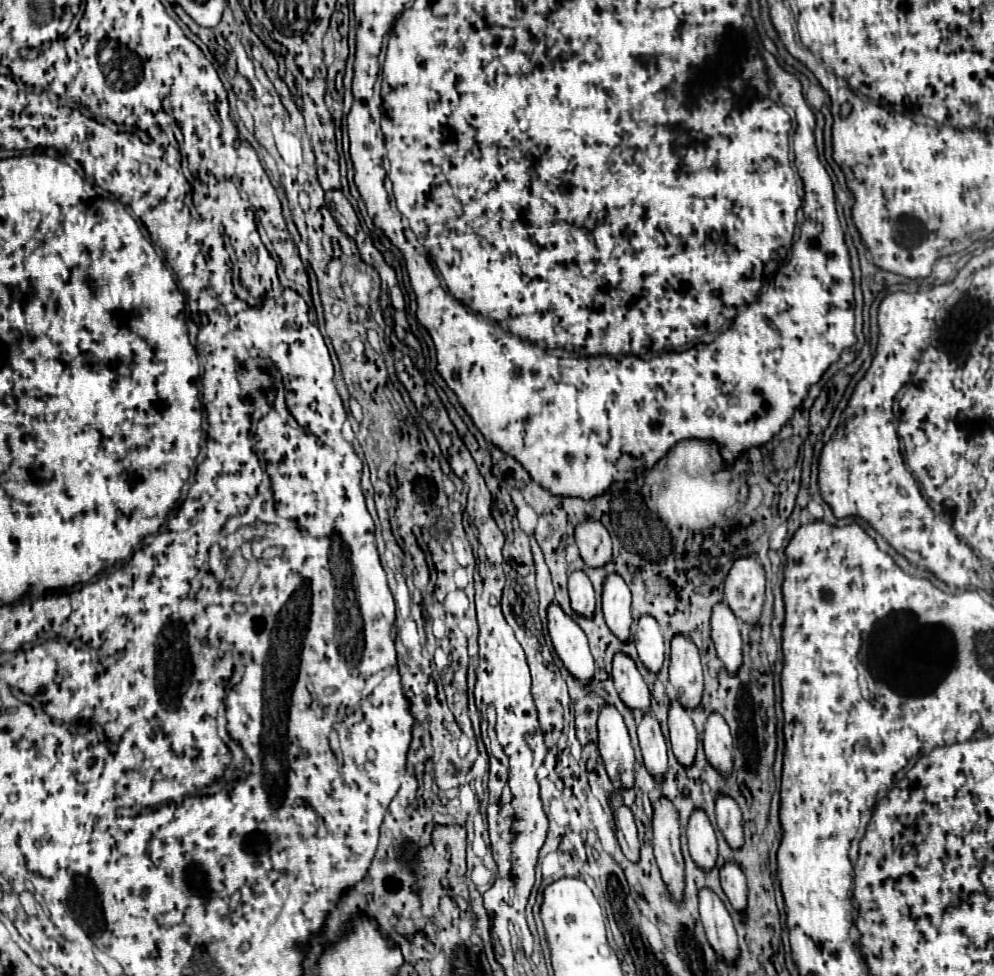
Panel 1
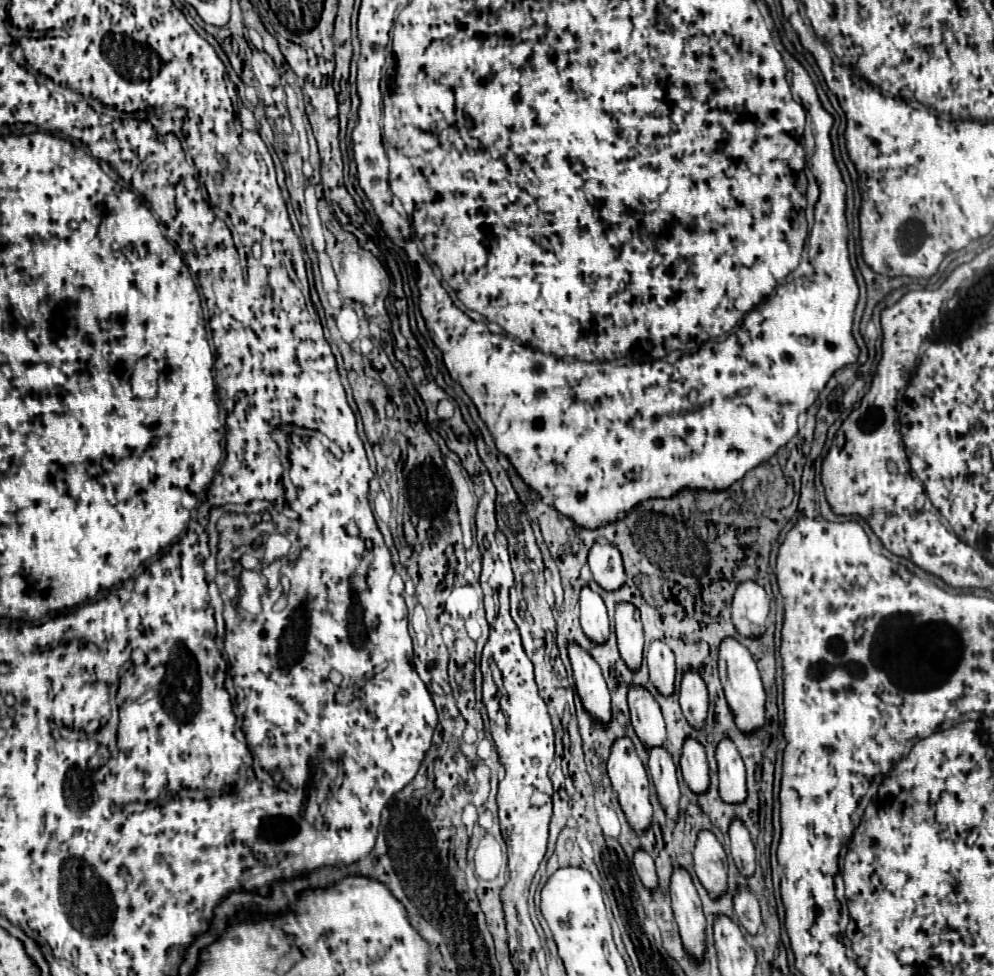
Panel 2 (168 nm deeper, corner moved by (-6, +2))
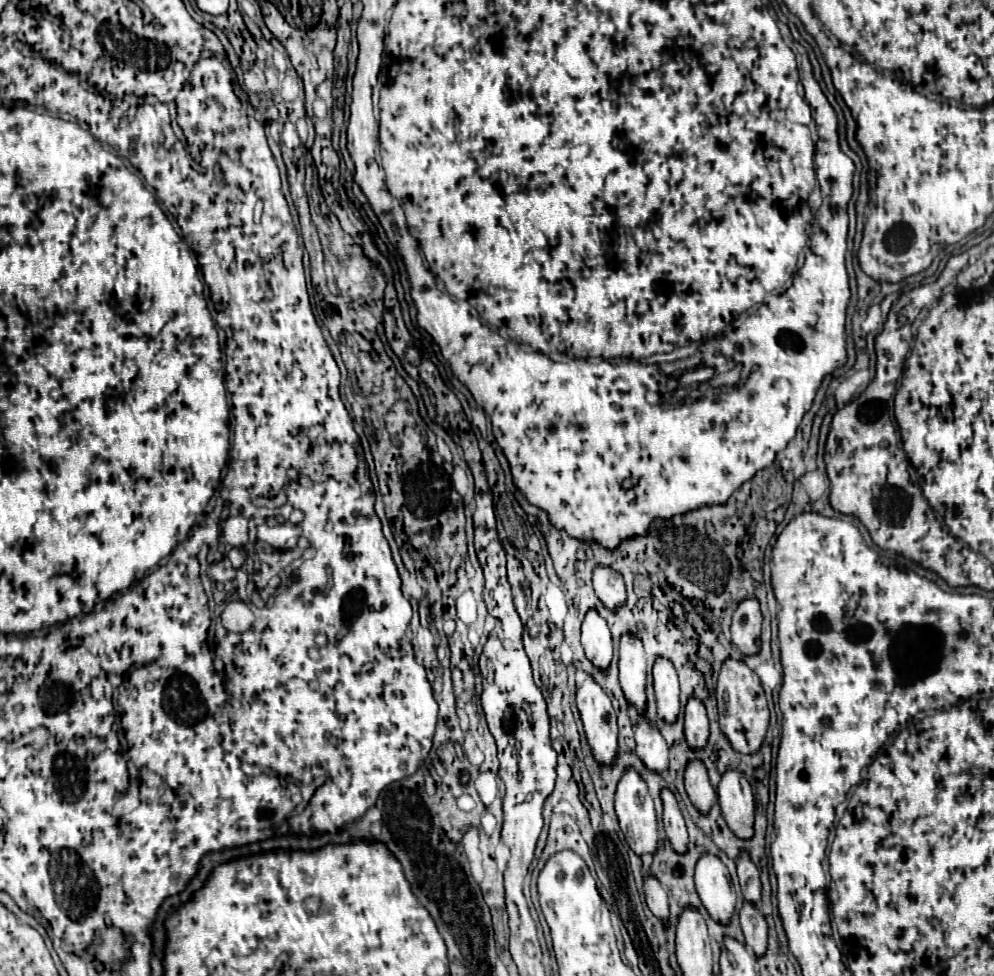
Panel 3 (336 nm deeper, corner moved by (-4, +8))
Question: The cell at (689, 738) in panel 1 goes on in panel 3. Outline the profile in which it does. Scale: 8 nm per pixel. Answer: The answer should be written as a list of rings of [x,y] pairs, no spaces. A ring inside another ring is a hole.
[[[700,759],[688,761],[686,771],[684,771],[684,785],[686,785],[686,793],[688,793],[690,801],[694,803],[694,807],[700,809],[702,813],[710,811],[712,801],[716,797],[716,791],[710,785],[708,771]]]

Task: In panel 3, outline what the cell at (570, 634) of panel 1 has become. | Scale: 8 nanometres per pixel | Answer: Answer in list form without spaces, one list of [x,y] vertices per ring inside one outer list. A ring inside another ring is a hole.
[[[586,675],[582,685],[578,685],[576,705],[582,715],[584,731],[596,761],[608,765],[608,761],[616,759],[616,713],[612,709],[610,697],[594,681],[592,675]]]

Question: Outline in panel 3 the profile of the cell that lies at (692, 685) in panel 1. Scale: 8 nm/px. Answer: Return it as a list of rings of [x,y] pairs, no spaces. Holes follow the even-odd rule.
[[[690,697],[684,711],[684,735],[692,749],[700,749],[708,741],[708,715],[698,697]]]

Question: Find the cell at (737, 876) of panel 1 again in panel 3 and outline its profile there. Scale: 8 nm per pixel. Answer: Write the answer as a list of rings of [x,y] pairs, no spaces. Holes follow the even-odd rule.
[[[744,901],[740,909],[740,925],[746,937],[746,947],[754,955],[764,955],[766,943],[768,943],[768,925],[766,925],[764,915],[754,903]]]

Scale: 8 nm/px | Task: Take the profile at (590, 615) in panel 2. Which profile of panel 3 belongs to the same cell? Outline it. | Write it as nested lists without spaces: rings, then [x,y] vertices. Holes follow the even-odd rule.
[[[588,609],[582,621],[582,647],[596,667],[608,669],[612,661],[612,637],[606,619],[596,609]]]

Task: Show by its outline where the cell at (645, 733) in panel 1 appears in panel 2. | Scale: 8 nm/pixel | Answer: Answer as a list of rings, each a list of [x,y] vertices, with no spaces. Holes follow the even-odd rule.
[[[656,747],[650,751],[648,761],[654,787],[658,791],[660,805],[668,819],[678,821],[680,819],[680,789],[676,779],[676,765],[672,763],[672,757],[664,747]]]

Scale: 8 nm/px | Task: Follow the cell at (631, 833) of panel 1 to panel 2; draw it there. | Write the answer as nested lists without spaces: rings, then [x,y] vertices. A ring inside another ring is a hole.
[[[638,849],[636,855],[634,855],[634,865],[636,865],[636,871],[638,871],[638,877],[640,877],[642,885],[648,891],[654,891],[654,887],[658,887],[658,877],[656,877],[656,869],[654,869],[652,857],[646,851]]]

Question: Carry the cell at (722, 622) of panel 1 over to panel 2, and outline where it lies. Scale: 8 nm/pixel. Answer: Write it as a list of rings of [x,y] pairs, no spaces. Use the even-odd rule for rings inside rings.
[[[726,639],[720,645],[720,659],[718,659],[718,671],[720,671],[720,683],[728,701],[730,711],[734,711],[734,723],[738,723],[740,731],[758,731],[766,723],[766,691],[760,681],[760,673],[756,669],[756,663],[748,649],[734,641]]]

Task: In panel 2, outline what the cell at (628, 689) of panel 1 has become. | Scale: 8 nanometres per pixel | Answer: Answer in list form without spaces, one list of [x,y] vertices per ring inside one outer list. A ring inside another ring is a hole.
[[[630,687],[628,703],[632,727],[646,751],[650,751],[650,747],[662,747],[666,741],[666,727],[654,697],[644,687]]]

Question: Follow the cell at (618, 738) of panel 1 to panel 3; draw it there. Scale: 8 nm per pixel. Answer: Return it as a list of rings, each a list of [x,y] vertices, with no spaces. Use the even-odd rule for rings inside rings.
[[[628,767],[622,775],[622,779],[618,781],[616,787],[616,815],[620,821],[620,829],[628,841],[628,845],[634,849],[636,855],[644,855],[644,853],[654,853],[656,851],[656,813],[654,813],[654,801],[648,793],[648,785],[646,781],[640,777],[640,773],[632,767]]]

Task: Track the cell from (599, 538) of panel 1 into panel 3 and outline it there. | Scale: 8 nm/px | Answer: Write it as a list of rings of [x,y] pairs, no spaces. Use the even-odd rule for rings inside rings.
[[[596,565],[592,573],[592,581],[594,581],[596,595],[606,607],[614,609],[626,601],[624,577],[616,569],[606,567],[606,565]]]

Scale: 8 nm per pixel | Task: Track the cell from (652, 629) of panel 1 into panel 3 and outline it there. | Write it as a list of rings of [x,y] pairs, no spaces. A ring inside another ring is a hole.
[[[658,655],[652,667],[654,677],[654,691],[656,691],[656,703],[658,703],[658,715],[664,721],[674,721],[680,709],[678,699],[678,675],[670,659]]]

